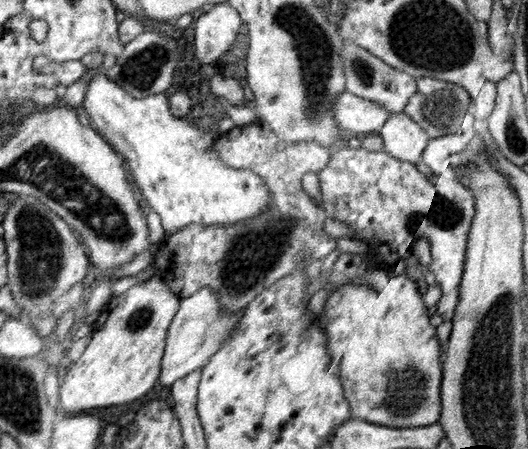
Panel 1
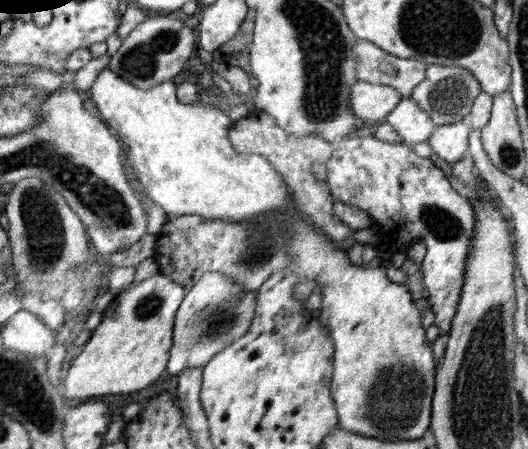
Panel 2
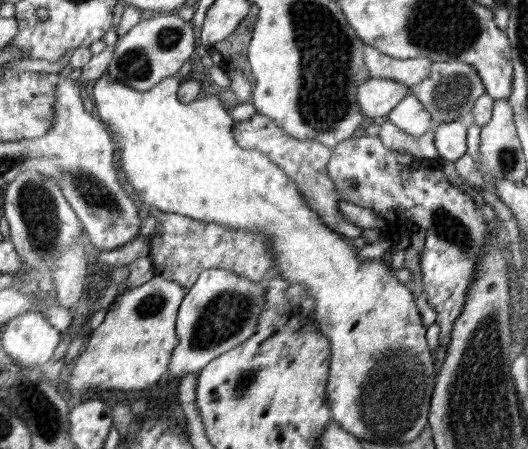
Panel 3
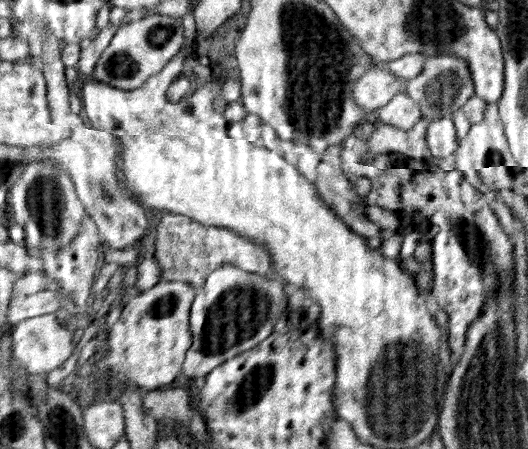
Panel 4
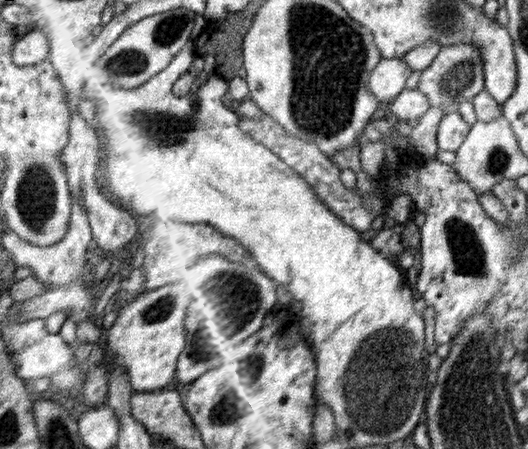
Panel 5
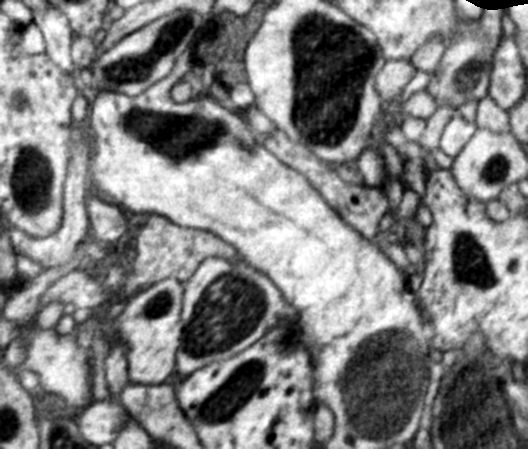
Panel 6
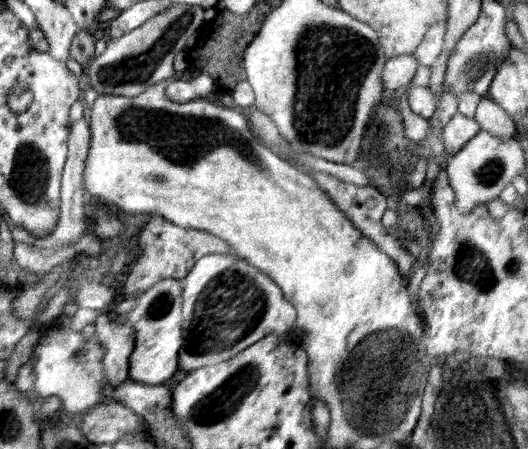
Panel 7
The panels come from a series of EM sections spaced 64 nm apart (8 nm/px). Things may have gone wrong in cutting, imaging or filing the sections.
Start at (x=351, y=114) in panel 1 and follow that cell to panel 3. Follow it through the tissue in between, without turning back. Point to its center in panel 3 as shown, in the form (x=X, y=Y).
(x=377, y=98)

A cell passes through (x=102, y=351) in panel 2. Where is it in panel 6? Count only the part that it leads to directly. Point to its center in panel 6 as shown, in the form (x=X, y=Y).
(x=151, y=325)

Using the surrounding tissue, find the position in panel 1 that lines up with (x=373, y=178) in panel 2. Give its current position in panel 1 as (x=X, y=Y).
(x=367, y=189)

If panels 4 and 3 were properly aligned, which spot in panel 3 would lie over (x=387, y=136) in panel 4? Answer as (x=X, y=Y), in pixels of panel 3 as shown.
(x=398, y=137)

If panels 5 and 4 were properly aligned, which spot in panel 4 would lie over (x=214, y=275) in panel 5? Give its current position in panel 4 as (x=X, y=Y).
(x=229, y=281)

